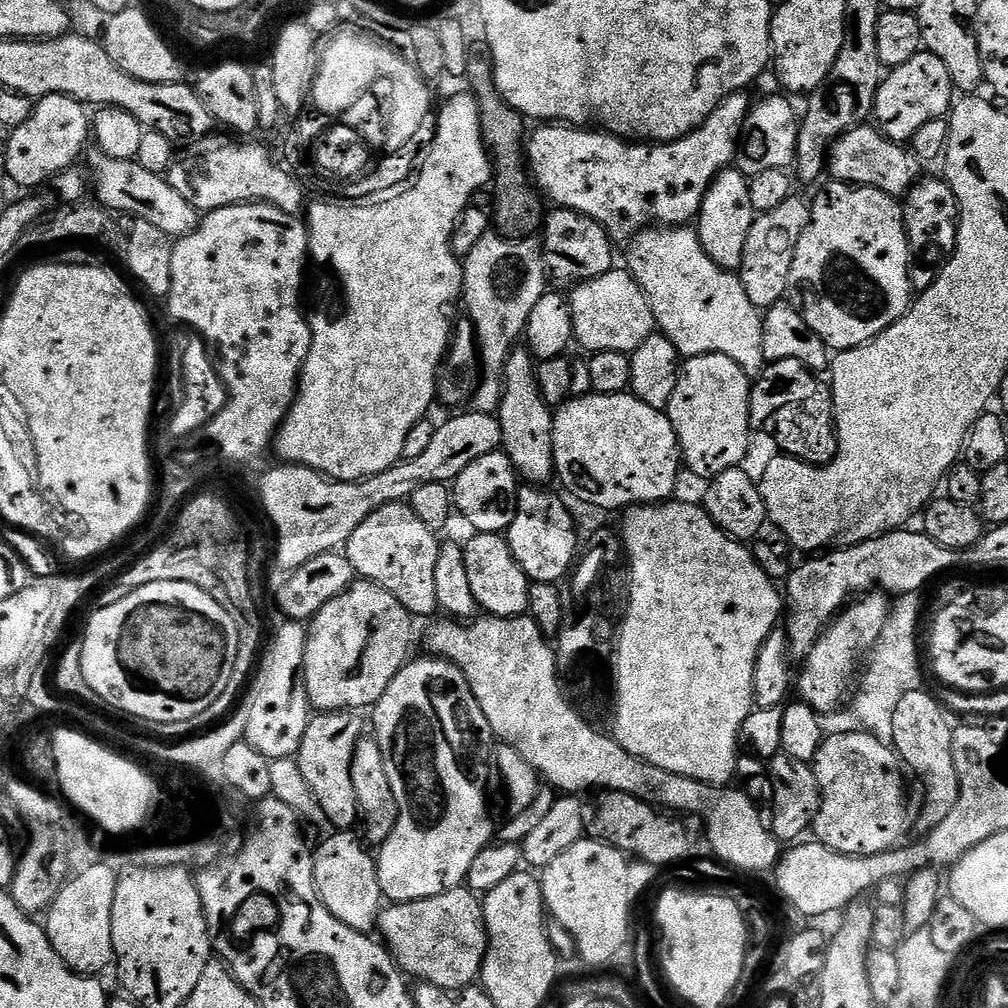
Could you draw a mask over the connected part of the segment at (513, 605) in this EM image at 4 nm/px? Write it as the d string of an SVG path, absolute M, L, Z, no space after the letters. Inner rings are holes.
M476 532L463 545L466 575L477 605L490 616L523 616L528 611L528 575L518 566L507 539L498 532Z

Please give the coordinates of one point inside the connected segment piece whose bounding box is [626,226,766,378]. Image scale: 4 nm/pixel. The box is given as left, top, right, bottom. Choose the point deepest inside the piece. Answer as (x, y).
(703, 309)

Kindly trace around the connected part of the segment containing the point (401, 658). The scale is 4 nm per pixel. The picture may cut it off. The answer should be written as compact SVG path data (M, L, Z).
M357 579L338 598L326 602L306 631L304 677L308 701L320 712L371 709L386 686L404 669L412 648L412 613L382 586Z

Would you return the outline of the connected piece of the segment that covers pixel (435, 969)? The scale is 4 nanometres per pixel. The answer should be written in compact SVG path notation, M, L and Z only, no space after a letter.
M461 886L434 898L388 907L392 908L385 907L379 913L378 932L401 973L449 990L463 990L477 983L488 949L484 905L477 893Z

